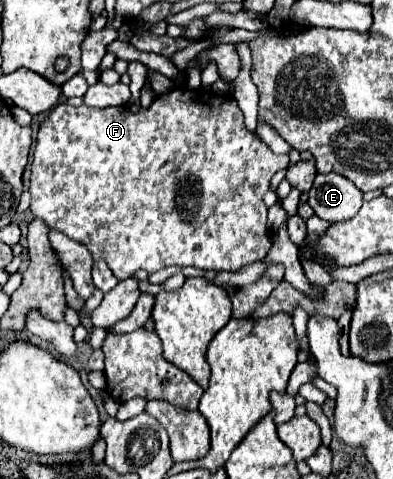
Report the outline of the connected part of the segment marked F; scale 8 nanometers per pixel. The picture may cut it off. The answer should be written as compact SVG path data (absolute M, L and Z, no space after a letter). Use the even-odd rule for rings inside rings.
M176 86L174 90L160 94L154 98L152 106L148 110L140 110L138 114L132 114L128 106L122 108L90 108L90 106L68 106L60 104L56 106L46 120L40 124L36 146L34 146L34 162L32 162L32 176L30 176L30 194L32 194L32 214L40 220L44 220L50 228L66 234L68 238L86 244L86 248L92 252L94 260L104 260L114 276L118 280L132 278L136 270L144 268L146 272L156 272L166 266L194 266L200 270L228 270L238 272L240 268L262 262L272 246L270 230L266 224L268 208L262 202L264 192L270 188L270 178L282 170L288 168L288 156L286 154L274 154L260 138L250 134L244 126L244 116L236 104L236 100L230 94L212 94L208 90L188 90L184 86Z

